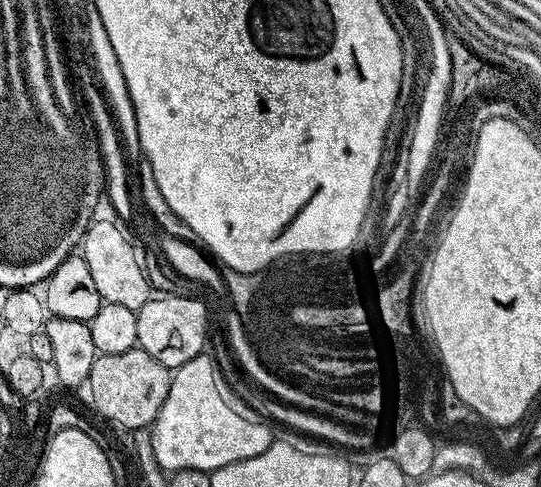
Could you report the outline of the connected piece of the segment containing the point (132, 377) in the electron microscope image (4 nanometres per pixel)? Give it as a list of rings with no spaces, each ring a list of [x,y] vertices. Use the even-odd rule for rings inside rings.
[[[137,346],[128,352],[97,355],[86,381],[90,396],[99,414],[128,432],[147,428],[159,414],[173,378],[171,369],[153,360]]]

